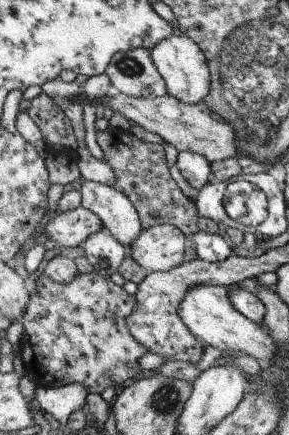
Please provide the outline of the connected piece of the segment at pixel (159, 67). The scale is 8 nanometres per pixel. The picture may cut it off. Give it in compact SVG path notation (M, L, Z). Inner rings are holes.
M171 34L156 43L148 50L148 54L170 96L177 98L184 104L196 104L209 93L211 79L207 60L197 44L187 36Z

